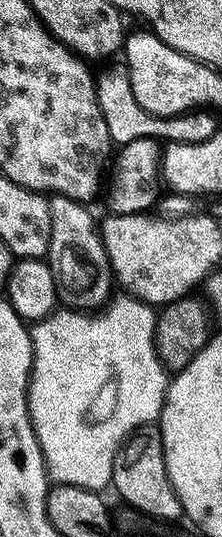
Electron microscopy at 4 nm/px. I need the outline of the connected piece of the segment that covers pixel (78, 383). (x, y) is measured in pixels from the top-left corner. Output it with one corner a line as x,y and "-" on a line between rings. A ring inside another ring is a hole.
120,295
103,311
96,311
89,315
84,311
64,307
53,313
51,317
47,317
45,321
31,326
34,359
32,360
32,384
28,387
28,406
32,412
32,422
36,428
38,443
44,452
44,462
48,464
51,480
56,485
73,485
94,493
100,493
104,491
104,488
107,490
111,486
112,476
114,475
114,459
120,448
124,446
125,441
143,425
156,425
159,422
164,404
168,398
170,374
160,361
160,356
156,350
157,316
157,310
153,306
138,301
135,297

